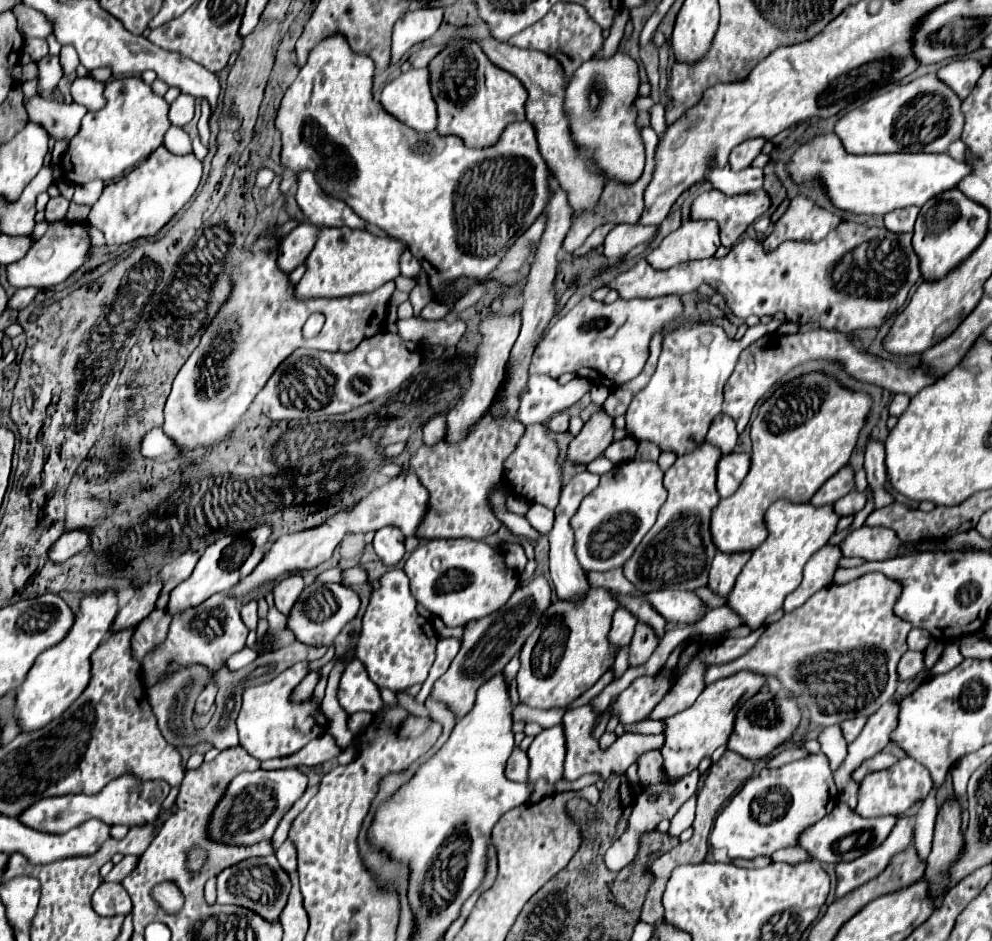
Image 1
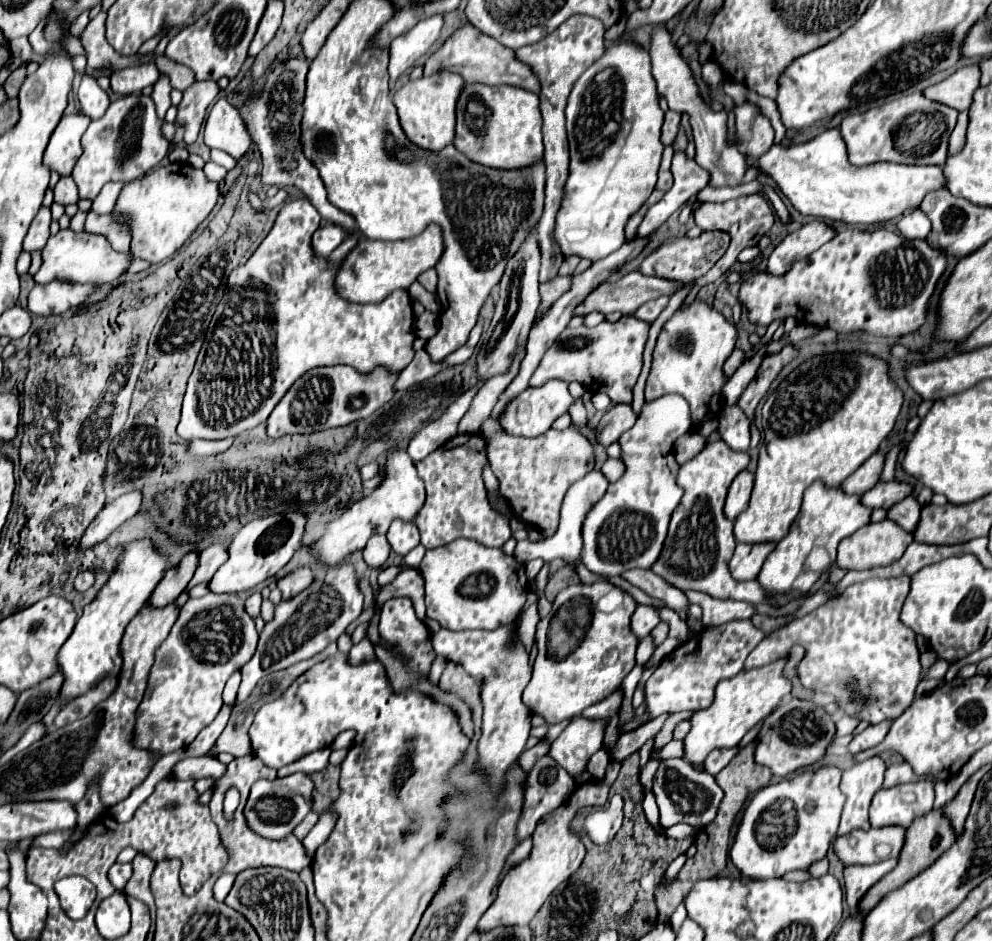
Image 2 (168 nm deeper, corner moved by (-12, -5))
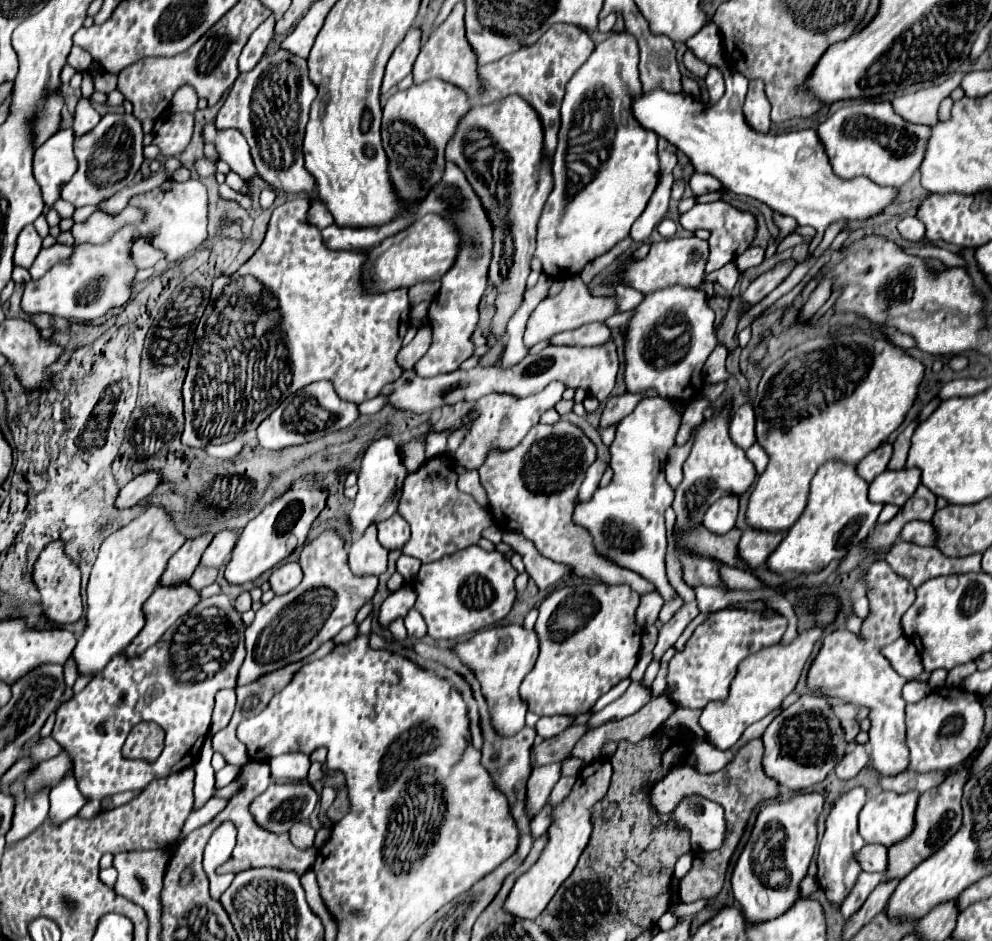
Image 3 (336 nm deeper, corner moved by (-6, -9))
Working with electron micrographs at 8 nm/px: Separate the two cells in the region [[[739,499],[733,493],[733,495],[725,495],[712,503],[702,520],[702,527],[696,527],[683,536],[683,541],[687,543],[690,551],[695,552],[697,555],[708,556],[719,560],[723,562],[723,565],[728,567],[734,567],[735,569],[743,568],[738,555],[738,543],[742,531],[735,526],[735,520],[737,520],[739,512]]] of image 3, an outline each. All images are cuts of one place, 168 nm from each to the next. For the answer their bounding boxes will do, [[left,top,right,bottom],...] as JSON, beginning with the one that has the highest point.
[[702,495,739,534],[683,526,743,569]]

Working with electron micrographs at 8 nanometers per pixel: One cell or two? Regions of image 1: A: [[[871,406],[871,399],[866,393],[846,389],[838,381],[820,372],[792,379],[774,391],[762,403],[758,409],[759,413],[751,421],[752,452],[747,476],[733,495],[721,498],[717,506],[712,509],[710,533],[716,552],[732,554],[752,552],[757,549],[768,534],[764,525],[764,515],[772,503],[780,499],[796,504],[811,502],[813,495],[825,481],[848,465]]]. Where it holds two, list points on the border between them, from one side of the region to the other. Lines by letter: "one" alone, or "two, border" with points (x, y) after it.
A: one

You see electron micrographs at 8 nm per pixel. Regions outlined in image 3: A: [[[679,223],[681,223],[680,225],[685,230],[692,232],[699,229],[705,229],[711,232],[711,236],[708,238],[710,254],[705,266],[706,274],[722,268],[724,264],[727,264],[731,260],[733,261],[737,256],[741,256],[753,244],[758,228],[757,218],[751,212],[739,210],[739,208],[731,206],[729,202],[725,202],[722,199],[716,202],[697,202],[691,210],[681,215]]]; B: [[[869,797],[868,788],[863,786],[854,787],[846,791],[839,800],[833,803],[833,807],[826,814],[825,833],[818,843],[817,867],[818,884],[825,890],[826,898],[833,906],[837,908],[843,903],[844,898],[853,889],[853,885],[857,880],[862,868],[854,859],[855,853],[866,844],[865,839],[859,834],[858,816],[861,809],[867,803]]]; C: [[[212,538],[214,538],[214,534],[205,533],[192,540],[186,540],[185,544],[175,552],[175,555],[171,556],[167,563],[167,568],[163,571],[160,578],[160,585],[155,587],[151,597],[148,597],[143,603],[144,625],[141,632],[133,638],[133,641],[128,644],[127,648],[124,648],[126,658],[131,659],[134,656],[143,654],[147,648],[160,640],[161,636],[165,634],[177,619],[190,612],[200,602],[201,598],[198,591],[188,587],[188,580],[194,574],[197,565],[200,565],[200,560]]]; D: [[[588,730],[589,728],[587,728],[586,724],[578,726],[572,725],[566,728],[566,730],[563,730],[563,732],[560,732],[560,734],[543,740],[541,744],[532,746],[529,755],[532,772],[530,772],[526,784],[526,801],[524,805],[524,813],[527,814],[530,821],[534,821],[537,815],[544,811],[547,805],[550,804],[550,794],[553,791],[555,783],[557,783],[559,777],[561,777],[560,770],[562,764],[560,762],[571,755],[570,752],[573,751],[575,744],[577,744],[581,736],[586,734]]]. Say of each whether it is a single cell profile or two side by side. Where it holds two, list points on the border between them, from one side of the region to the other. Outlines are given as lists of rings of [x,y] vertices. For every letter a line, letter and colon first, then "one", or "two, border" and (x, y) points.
A: one
B: one
C: two, border (187, 582), (183, 581), (169, 586), (160, 585)
D: two, border (559, 762), (552, 761), (532, 768)

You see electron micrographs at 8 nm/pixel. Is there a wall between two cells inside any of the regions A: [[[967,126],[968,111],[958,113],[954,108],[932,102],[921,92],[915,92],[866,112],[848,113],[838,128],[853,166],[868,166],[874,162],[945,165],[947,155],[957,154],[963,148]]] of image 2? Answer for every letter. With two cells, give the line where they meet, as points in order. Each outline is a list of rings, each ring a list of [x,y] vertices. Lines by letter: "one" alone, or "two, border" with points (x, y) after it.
A: two, border (958, 113), (955, 126), (950, 132), (947, 143), (948, 154)

